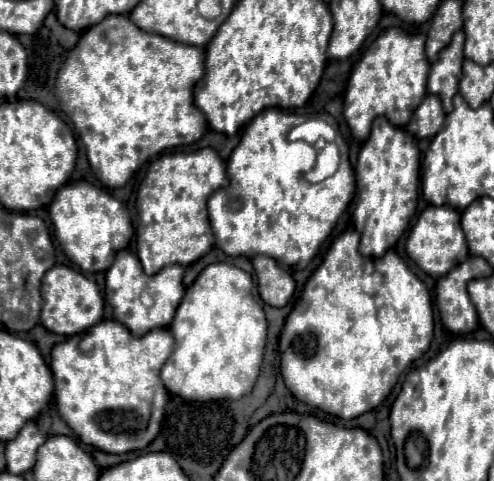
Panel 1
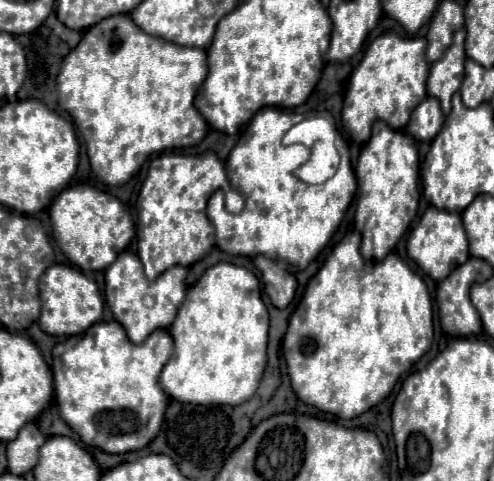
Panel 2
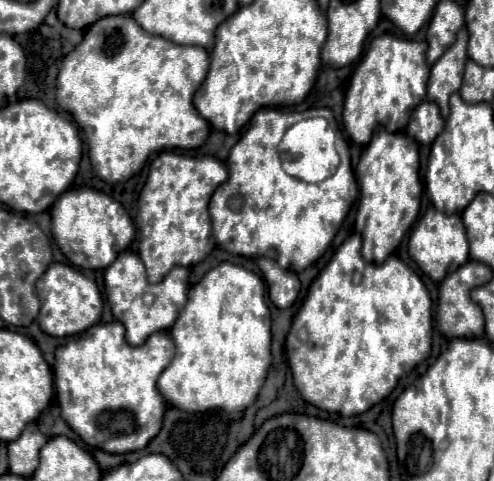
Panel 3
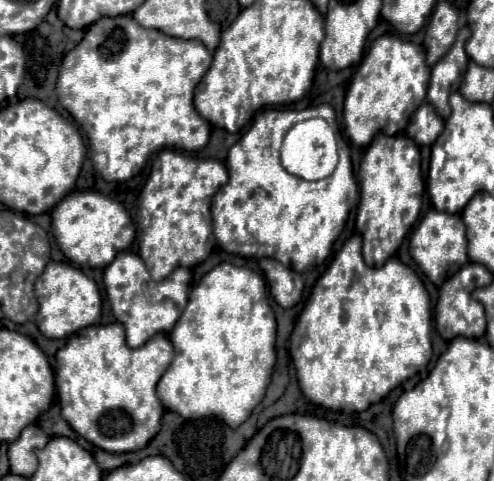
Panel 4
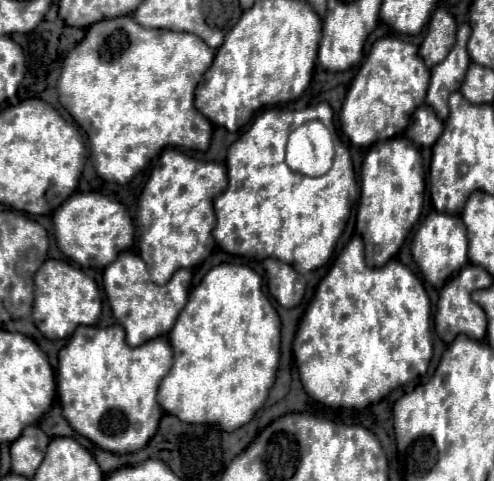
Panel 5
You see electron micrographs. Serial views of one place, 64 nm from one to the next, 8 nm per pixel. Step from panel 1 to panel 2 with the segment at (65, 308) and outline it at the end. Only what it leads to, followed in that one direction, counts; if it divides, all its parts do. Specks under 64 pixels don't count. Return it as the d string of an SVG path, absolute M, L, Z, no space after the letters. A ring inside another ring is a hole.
M66 264L50 266L38 280L40 288L40 328L52 336L72 336L86 332L92 324L100 322L104 310L104 298L96 282L83 272Z

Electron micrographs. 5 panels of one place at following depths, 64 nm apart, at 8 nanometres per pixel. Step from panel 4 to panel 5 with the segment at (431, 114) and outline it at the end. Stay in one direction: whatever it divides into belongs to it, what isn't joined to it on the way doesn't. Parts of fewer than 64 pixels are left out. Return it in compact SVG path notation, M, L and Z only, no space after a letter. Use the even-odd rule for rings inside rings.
M426 104L420 106L414 114L412 114L412 122L406 130L408 138L420 146L420 148L428 148L432 146L438 136L442 132L442 120L436 116L436 112L432 112L432 108L428 108Z

